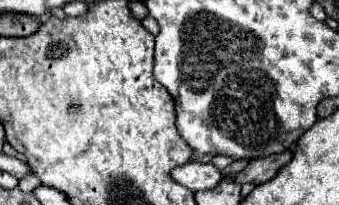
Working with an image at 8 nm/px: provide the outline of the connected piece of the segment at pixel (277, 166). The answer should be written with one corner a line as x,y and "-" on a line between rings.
287,150
287,152
281,152
281,154
271,154
271,156
265,156
265,158
255,158
249,162
249,166
245,170
241,170
237,174
237,182
245,184
245,182
253,182
253,184
263,184
263,182
269,182
271,178
277,176
277,172
287,166
287,162
291,160
293,152

